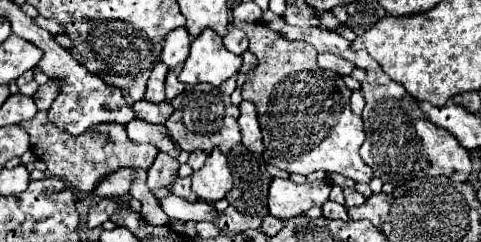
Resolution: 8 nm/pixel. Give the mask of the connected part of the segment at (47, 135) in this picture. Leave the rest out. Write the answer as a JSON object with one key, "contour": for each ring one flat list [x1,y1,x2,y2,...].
{"contour":[[49,80,47,84,39,86,39,90,33,96,39,110,31,120,21,122,21,126,31,136,31,148,35,152,35,156,47,164,47,170,53,176,59,176,61,180,69,182,75,190,89,194,103,176,107,176,119,168,145,168,147,170,153,164,159,150,151,144,133,144,127,138,125,126,121,126,121,124,99,124,81,136,65,134,63,130,53,126,47,120,47,112,51,108,53,100,57,98,57,94,59,94,57,80]]}

